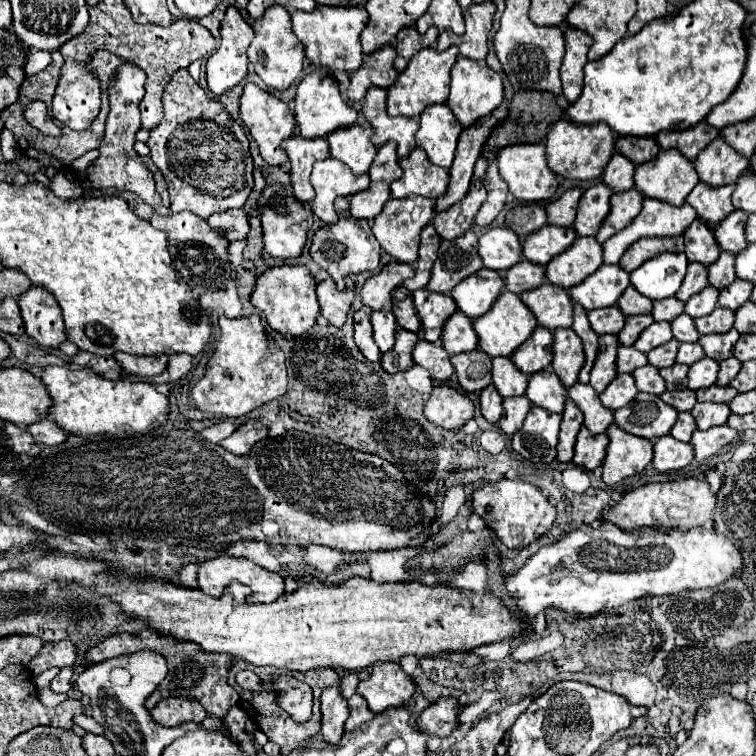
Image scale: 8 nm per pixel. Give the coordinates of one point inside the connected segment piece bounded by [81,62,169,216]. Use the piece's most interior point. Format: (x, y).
(119, 166)

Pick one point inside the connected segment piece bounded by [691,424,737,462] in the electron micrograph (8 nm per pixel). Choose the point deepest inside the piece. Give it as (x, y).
(706, 442)

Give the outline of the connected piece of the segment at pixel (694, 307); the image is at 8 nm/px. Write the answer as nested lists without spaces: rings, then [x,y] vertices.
[[[705,286],[701,292],[697,292],[695,296],[691,296],[685,304],[685,312],[693,318],[705,316],[707,312],[713,312],[717,308],[717,294],[719,290],[715,290],[715,286]]]

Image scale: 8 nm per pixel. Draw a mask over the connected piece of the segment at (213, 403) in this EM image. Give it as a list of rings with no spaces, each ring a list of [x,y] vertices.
[[[255,314],[235,320],[221,316],[219,328],[221,338],[207,362],[205,376],[191,392],[197,410],[205,414],[221,414],[225,418],[237,418],[277,396],[283,396],[287,390],[285,356],[275,340],[267,334],[261,318]]]

